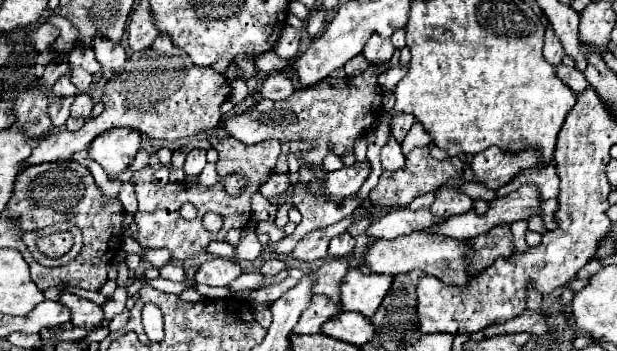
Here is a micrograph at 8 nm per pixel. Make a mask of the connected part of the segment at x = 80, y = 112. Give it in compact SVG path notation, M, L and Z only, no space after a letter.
M78 94L76 96L76 100L74 100L74 104L72 104L72 116L74 118L78 118L78 116L82 116L82 118L90 118L90 112L92 112L92 104L90 104L90 96L88 94Z

